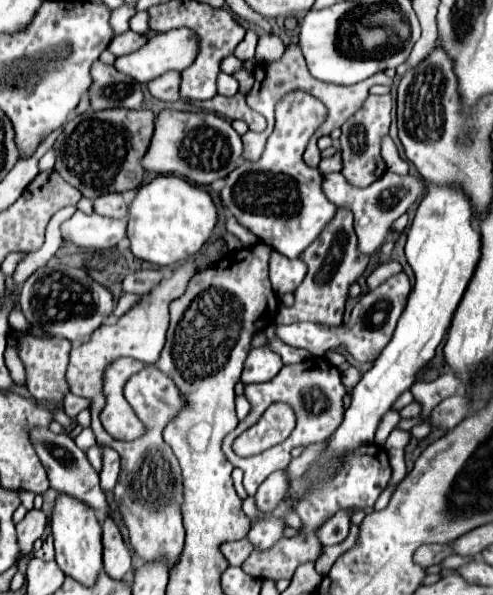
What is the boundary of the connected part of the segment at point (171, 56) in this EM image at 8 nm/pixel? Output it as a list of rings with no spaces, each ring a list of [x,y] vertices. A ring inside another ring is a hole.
[[[171,29],[167,33],[157,33],[149,39],[149,43],[145,47],[141,47],[139,51],[131,53],[131,55],[123,55],[115,61],[115,67],[133,77],[139,83],[149,83],[151,79],[167,73],[167,71],[183,71],[191,65],[191,61],[195,61],[195,53],[199,53],[199,37],[195,37],[191,33],[191,29]]]

